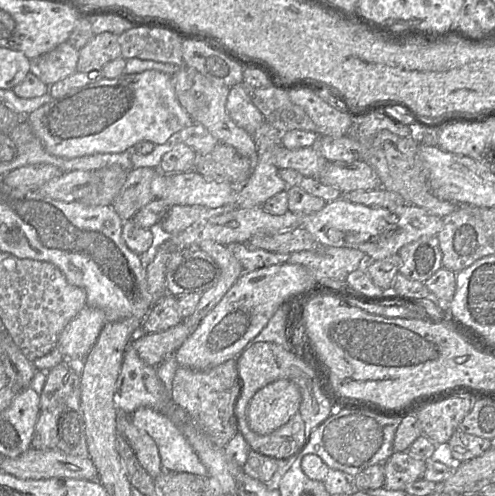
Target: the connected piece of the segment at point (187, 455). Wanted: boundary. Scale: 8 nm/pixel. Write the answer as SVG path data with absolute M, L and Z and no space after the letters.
M141 407L130 415L130 420L155 441L162 472L184 472L207 476L206 467L168 415L150 407Z

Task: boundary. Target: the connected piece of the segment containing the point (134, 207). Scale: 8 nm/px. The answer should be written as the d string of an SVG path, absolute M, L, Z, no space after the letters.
M137 168L128 172L127 179L111 206L123 221L133 216L154 200L151 182L160 173L159 168Z

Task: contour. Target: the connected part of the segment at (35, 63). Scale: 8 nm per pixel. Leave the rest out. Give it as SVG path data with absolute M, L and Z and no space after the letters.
M68 42L30 60L30 72L44 84L51 86L56 82L77 72L79 50Z

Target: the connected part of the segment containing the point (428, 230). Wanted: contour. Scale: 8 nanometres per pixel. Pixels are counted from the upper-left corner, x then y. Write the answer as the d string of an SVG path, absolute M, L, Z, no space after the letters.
M342 197L326 203L320 211L306 215L302 222L302 227L321 245L357 249L369 260L397 254L401 247L422 237L437 236L442 226L441 217L412 204L397 208L368 207Z

